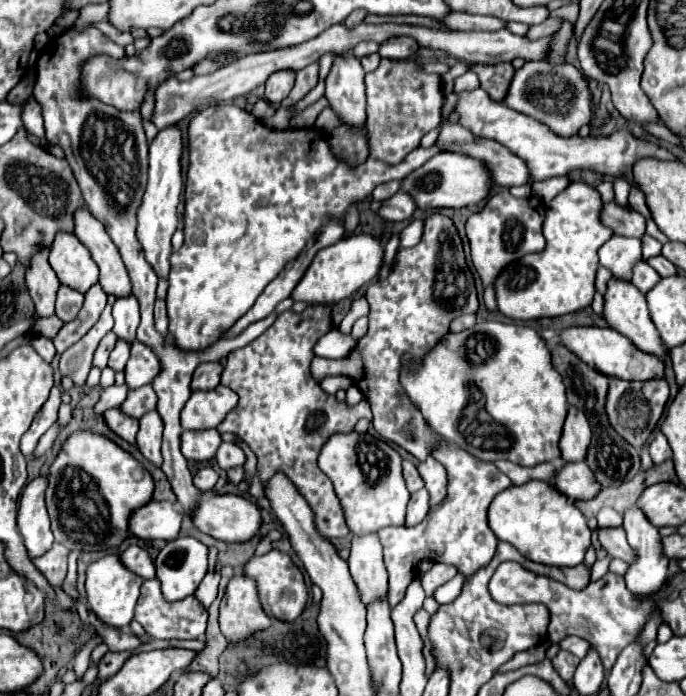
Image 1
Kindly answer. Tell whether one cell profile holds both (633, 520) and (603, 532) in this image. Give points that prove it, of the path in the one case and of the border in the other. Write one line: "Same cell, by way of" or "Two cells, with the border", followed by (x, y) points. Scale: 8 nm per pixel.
Two cells, with the border (623, 527), (626, 532), (628, 543), (630, 544), (630, 547), (634, 550), (635, 553), (634, 561), (632, 561), (629, 564)

